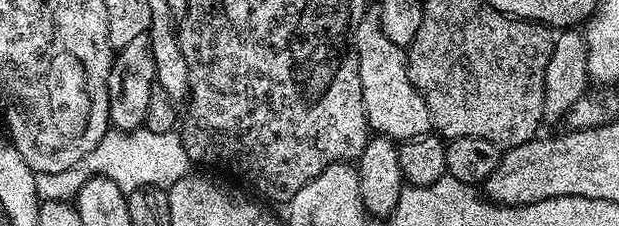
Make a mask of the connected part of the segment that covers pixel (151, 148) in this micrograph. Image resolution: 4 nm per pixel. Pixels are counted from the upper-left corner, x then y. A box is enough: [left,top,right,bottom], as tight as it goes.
[35,129,192,201]

